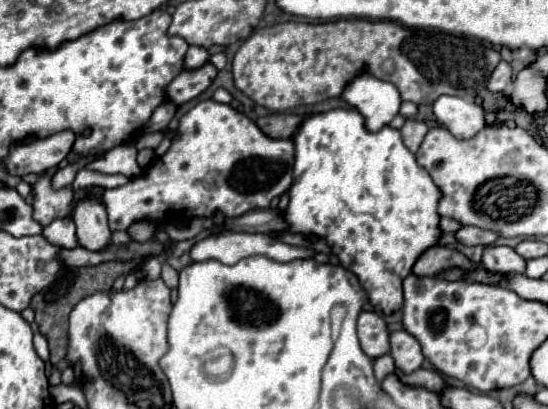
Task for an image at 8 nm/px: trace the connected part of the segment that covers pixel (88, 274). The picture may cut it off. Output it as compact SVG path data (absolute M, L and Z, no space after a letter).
M104 262L90 268L64 268L56 280L56 284L48 286L32 300L32 310L36 312L36 322L40 326L40 332L46 336L50 344L50 362L58 364L64 358L64 352L68 352L68 312L84 298L92 296L92 292L108 292L118 276L122 276L122 262Z

